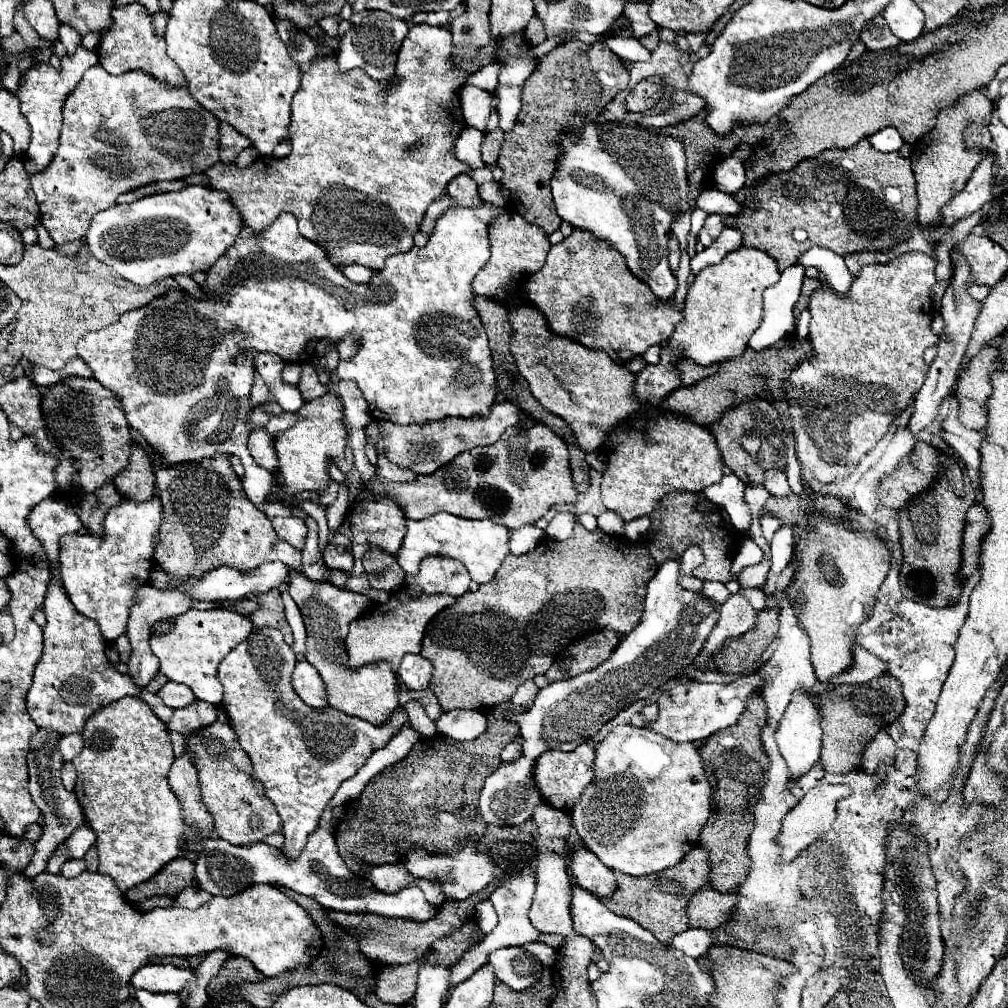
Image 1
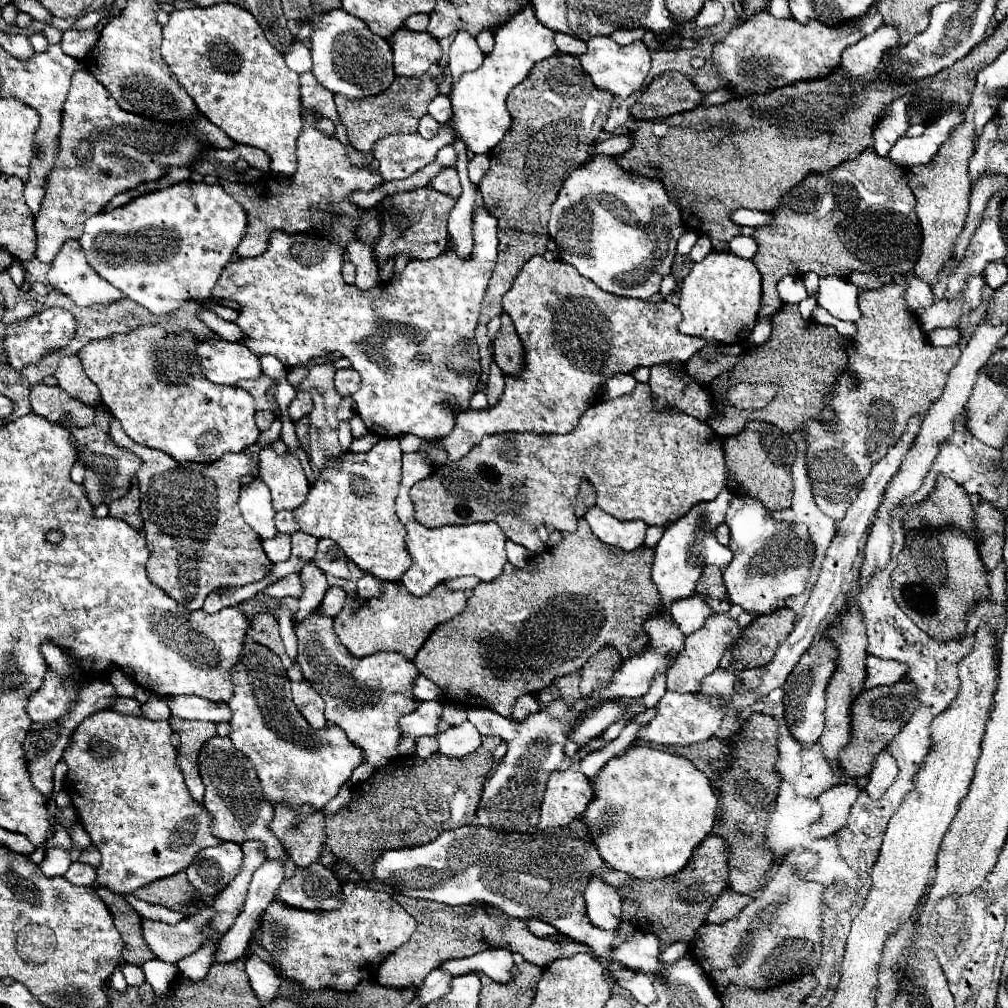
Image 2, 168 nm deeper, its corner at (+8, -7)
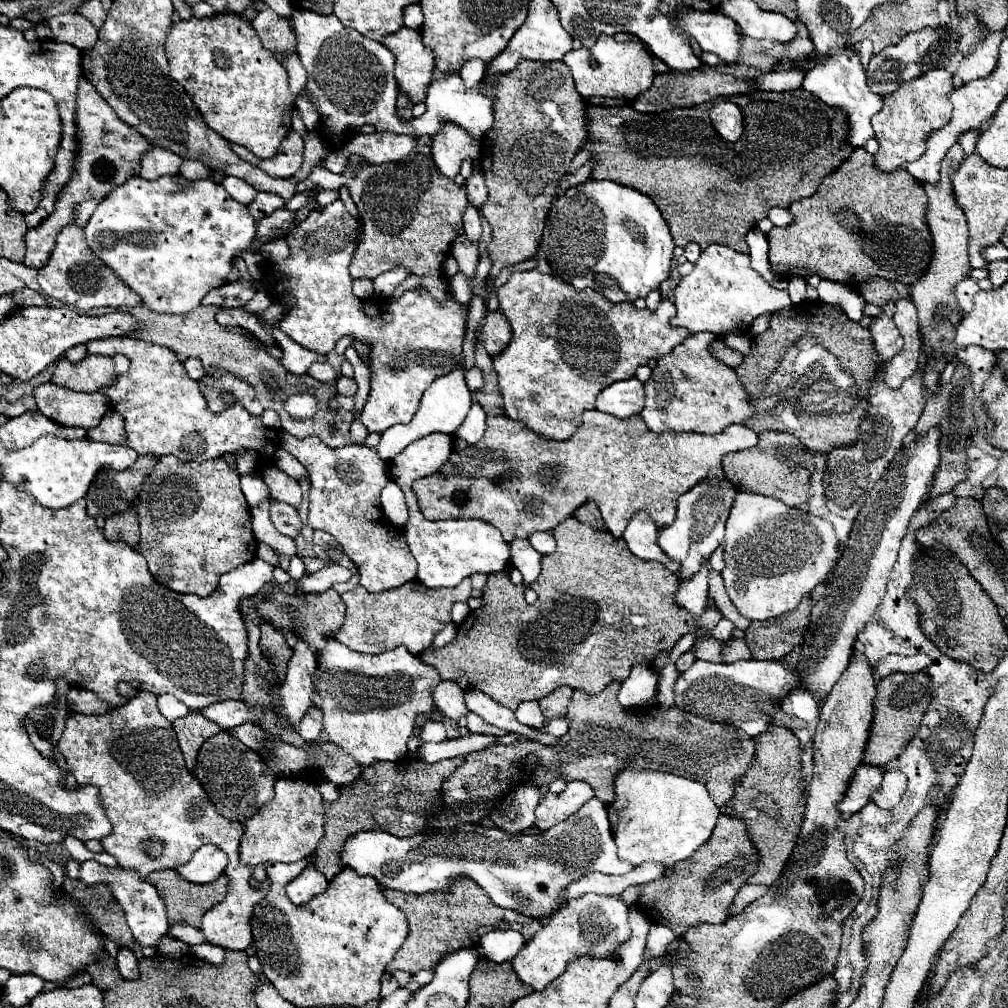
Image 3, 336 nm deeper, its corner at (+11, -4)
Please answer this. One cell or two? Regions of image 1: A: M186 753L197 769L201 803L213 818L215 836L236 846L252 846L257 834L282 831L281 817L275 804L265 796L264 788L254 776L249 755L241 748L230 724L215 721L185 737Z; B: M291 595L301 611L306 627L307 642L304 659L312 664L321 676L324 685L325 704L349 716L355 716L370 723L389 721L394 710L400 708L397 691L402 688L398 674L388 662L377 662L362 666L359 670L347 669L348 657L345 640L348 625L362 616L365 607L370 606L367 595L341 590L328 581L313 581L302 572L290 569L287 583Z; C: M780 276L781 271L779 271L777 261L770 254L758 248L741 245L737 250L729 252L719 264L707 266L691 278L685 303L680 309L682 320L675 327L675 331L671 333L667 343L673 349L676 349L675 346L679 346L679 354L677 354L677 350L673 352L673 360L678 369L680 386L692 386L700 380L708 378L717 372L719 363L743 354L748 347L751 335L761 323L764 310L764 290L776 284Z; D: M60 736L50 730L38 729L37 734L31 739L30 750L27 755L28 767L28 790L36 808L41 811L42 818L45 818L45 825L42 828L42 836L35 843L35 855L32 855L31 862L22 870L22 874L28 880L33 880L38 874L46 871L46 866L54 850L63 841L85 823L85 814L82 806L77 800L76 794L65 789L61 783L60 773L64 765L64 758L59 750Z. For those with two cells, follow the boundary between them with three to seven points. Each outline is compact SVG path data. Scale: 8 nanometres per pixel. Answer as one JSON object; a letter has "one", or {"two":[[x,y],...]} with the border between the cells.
{"A":"one","B":"one","C":{"two":[[675,360],[687,357],[701,365],[718,364]]},"D":"one"}

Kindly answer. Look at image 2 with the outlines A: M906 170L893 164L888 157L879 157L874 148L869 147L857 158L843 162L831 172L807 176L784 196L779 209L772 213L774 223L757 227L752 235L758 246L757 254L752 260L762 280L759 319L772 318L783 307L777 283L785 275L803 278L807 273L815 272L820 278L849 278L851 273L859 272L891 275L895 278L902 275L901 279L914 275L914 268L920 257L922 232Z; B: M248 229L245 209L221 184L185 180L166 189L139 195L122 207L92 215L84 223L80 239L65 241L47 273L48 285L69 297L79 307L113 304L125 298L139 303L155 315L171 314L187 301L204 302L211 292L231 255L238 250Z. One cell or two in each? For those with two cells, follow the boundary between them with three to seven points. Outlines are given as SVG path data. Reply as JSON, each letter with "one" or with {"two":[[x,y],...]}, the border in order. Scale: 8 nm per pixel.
{"A":"one","B":{"two":[[78,240],[88,264],[126,297]]}}

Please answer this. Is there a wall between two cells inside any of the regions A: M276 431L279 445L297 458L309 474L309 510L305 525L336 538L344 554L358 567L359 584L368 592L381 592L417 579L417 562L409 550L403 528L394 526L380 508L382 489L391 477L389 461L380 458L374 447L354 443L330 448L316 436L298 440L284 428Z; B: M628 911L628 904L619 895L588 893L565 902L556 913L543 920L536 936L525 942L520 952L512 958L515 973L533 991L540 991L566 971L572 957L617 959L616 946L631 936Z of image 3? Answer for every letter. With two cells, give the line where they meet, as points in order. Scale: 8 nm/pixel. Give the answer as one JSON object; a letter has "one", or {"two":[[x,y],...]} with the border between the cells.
{"A":"one","B":"one"}

